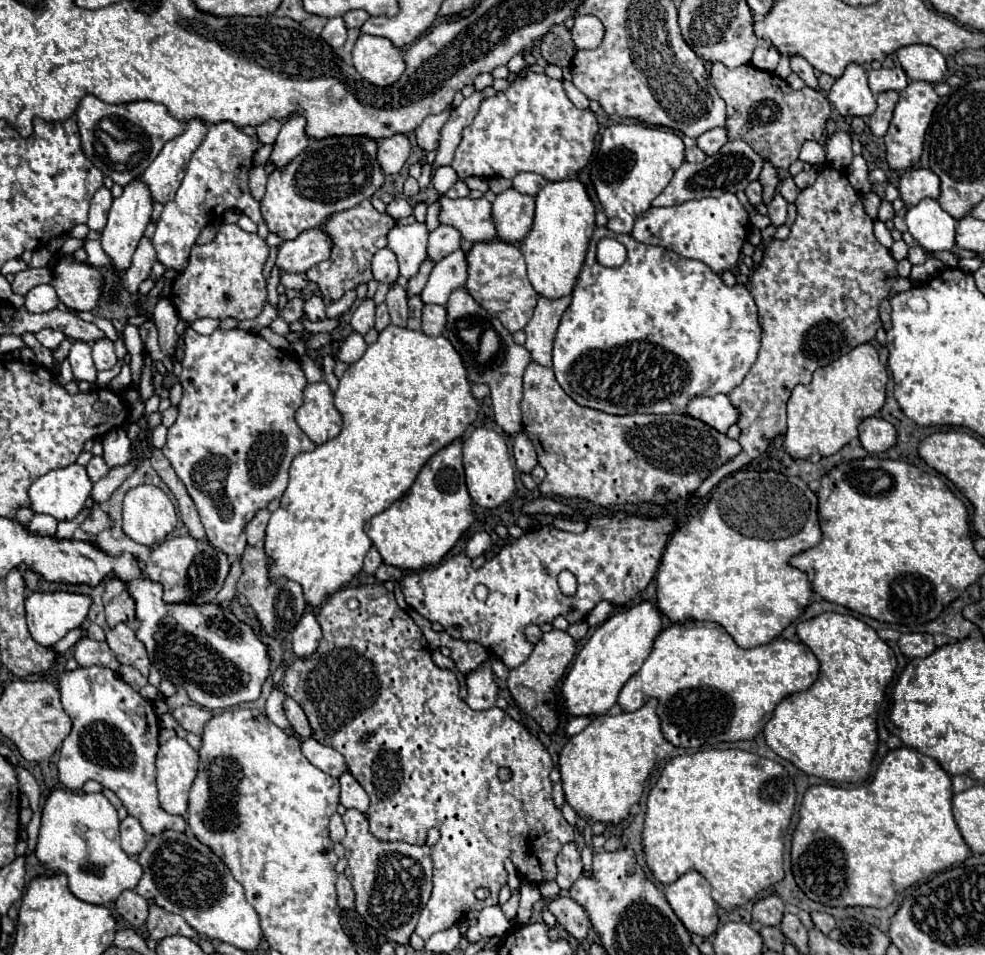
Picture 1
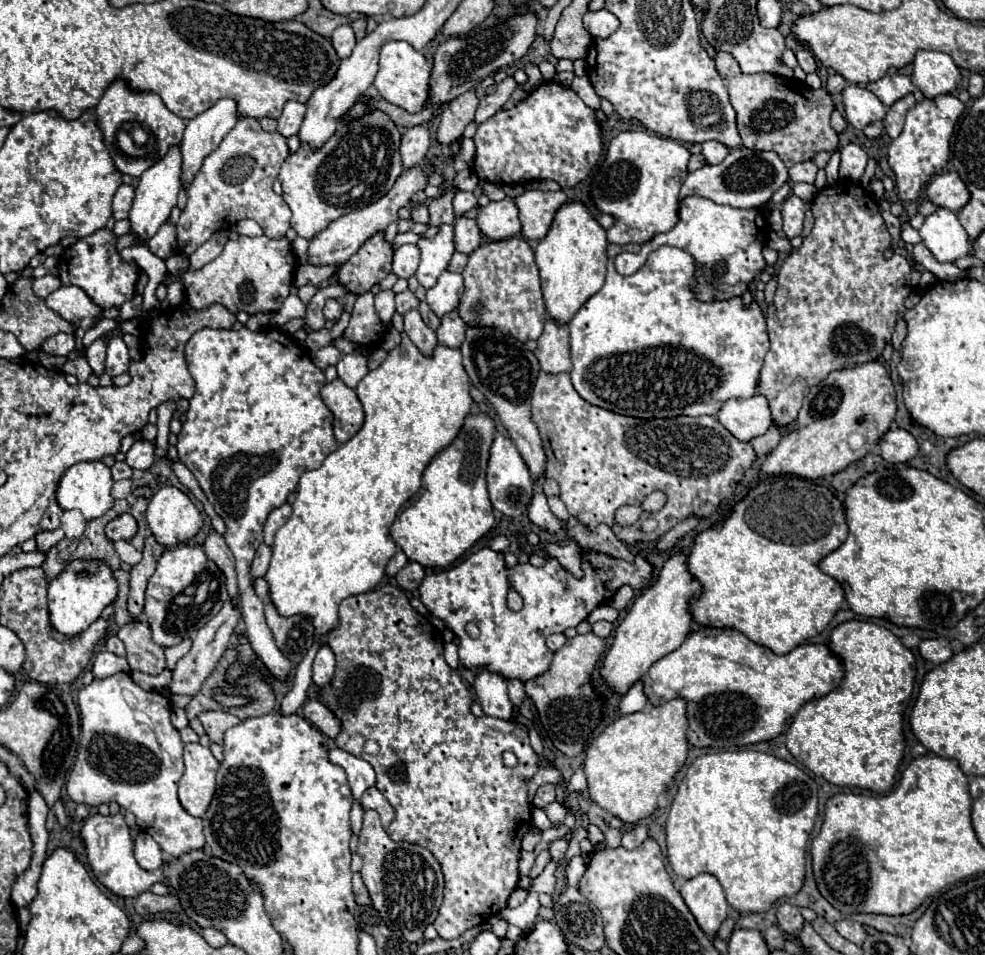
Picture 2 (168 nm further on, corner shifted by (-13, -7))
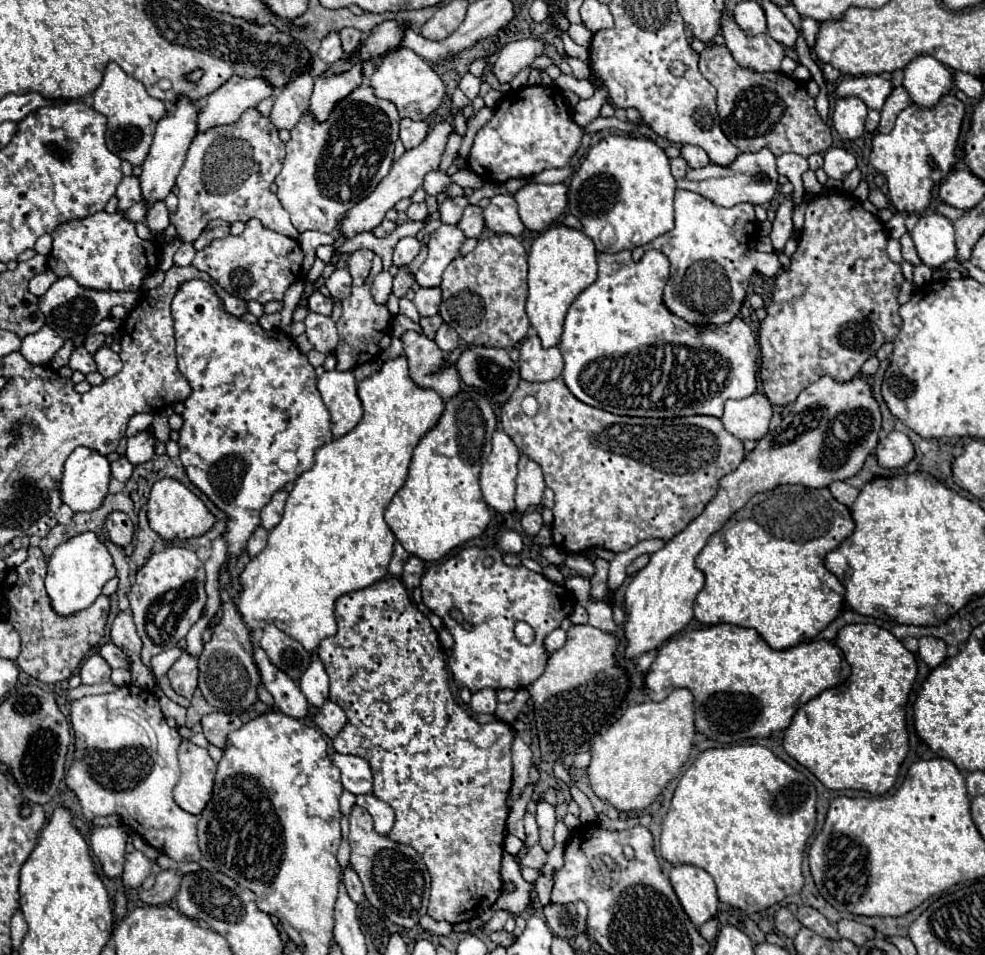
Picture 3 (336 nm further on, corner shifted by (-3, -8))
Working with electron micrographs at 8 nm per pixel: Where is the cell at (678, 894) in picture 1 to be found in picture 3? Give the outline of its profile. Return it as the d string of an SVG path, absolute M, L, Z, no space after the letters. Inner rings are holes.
M676 865L670 871L670 883L680 905L696 927L702 927L716 915L718 897L712 877L694 865Z

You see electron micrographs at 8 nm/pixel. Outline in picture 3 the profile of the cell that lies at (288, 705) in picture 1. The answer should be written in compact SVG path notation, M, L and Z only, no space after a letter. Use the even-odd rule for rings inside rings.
M326 701L320 709L314 711L312 721L314 721L316 727L320 727L330 739L334 739L334 735L338 735L338 731L344 727L346 715L344 715L344 711L342 711L336 703Z

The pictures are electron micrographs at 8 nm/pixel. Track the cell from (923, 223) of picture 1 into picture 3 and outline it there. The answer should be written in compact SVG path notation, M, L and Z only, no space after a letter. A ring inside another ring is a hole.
M922 215L910 235L924 265L936 269L942 267L946 261L956 259L954 227L952 221L944 215Z

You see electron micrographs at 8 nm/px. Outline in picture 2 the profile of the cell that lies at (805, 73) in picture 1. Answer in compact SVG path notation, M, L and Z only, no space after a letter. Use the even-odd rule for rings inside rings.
M798 42L798 50L796 50L796 58L798 58L798 62L800 62L800 68L804 70L804 72L816 72L816 62L814 62L814 56L812 56L812 52L802 44L802 42Z

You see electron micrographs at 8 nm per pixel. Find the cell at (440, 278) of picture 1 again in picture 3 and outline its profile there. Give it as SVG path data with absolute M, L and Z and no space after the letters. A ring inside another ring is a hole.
M440 287L418 289L412 301L414 301L414 305L422 317L432 317L438 313L438 307L442 303L442 289Z

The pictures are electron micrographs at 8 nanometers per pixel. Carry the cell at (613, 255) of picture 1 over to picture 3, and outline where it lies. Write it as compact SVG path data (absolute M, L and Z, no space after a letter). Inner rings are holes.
M678 189L676 199L674 199L674 211L676 211L674 229L660 235L658 239L654 239L654 245L650 243L650 245L642 245L642 247L634 249L632 257L640 259L644 255L644 251L658 249L670 259L672 279L670 279L670 285L664 287L664 301L666 301L666 307L674 315L678 315L694 325L728 323L730 319L734 319L738 315L740 305L748 294L747 289L751 283L752 275L762 273L766 277L774 277L782 269L776 253L758 253L754 249L756 239L758 239L758 221L754 217L754 205L740 203L738 207L730 207L730 209L716 207L708 199L702 199L702 195L698 195L698 193Z

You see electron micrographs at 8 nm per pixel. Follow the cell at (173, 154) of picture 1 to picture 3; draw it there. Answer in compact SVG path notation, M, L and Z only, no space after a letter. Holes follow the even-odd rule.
M234 75L234 79L226 81L198 105L196 133L236 123L248 107L256 107L272 93L274 89L268 83L262 83L262 79L244 79Z

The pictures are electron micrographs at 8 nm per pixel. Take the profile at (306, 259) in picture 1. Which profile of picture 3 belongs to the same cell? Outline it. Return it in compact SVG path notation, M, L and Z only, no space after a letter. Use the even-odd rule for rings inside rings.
M438 123L438 125L434 125L432 131L428 133L428 137L426 137L418 147L406 151L400 159L394 161L390 173L378 183L378 187L376 187L366 199L362 199L362 203L358 203L358 205L354 205L350 211L346 211L344 219L340 221L338 231L340 231L346 239L352 239L354 235L364 233L364 231L374 231L374 229L382 223L382 219L384 219L384 215L386 215L388 209L394 209L394 205L396 205L400 199L412 197L412 193L422 187L424 175L438 169L440 157L442 157L442 153L444 153L444 147L446 147L446 141L448 141L448 135L450 135L450 133L452 133L452 125L450 125L450 123Z

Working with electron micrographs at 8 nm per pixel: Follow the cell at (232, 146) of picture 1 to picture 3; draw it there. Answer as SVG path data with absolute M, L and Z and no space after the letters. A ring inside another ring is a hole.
M256 109L244 111L234 125L222 125L208 133L198 133L176 179L180 191L178 211L170 215L170 223L176 227L176 237L182 243L192 243L211 219L218 218L230 223L258 219L266 229L298 239L298 231L292 227L288 213L278 197L270 193L270 185L282 169L284 155L284 143L278 137L278 129Z

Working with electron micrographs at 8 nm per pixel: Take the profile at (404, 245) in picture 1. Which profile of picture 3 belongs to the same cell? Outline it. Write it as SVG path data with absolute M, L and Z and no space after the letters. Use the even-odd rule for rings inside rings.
M440 225L434 233L430 233L428 257L414 275L416 283L420 287L438 287L444 269L458 257L464 239L466 237L462 231L458 231L456 225Z

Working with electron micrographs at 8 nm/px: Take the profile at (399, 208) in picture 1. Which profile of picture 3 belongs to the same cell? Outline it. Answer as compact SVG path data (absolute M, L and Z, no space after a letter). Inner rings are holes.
M412 203L406 211L406 217L412 221L424 221L426 219L426 203Z

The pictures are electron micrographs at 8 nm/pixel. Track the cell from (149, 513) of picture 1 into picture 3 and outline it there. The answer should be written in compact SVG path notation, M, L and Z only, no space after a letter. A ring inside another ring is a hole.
M160 479L158 483L154 483L146 503L146 515L150 529L156 531L164 541L204 535L214 523L214 517L208 513L204 503L176 479Z

